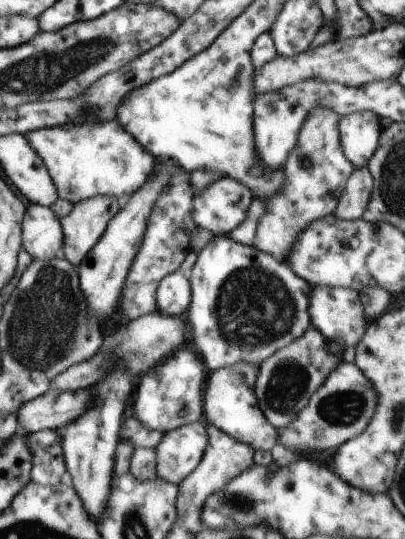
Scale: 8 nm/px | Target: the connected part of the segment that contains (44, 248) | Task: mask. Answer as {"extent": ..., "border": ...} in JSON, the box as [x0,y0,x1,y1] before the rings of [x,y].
{"extent":[25,202,64,261],"border":[[[30,202],[25,217],[25,249],[36,260],[49,261],[63,255],[64,226],[51,206]]]}

